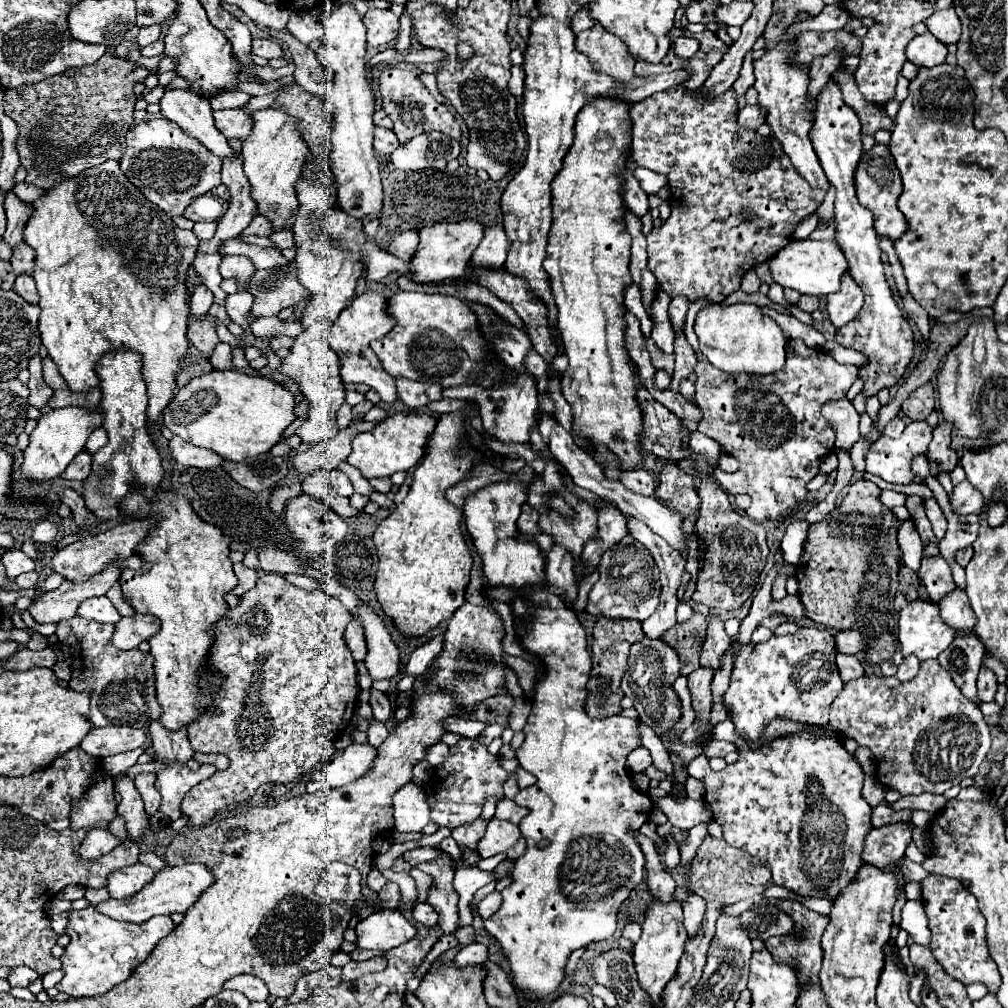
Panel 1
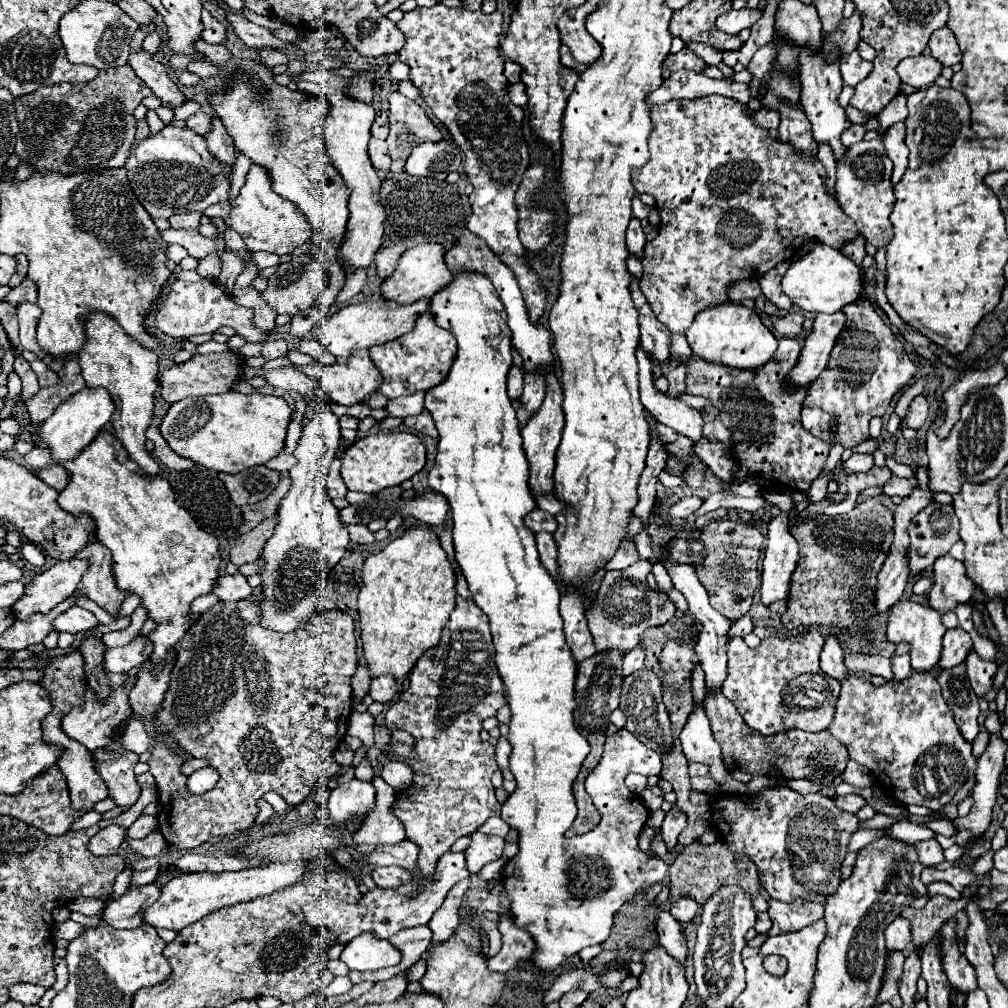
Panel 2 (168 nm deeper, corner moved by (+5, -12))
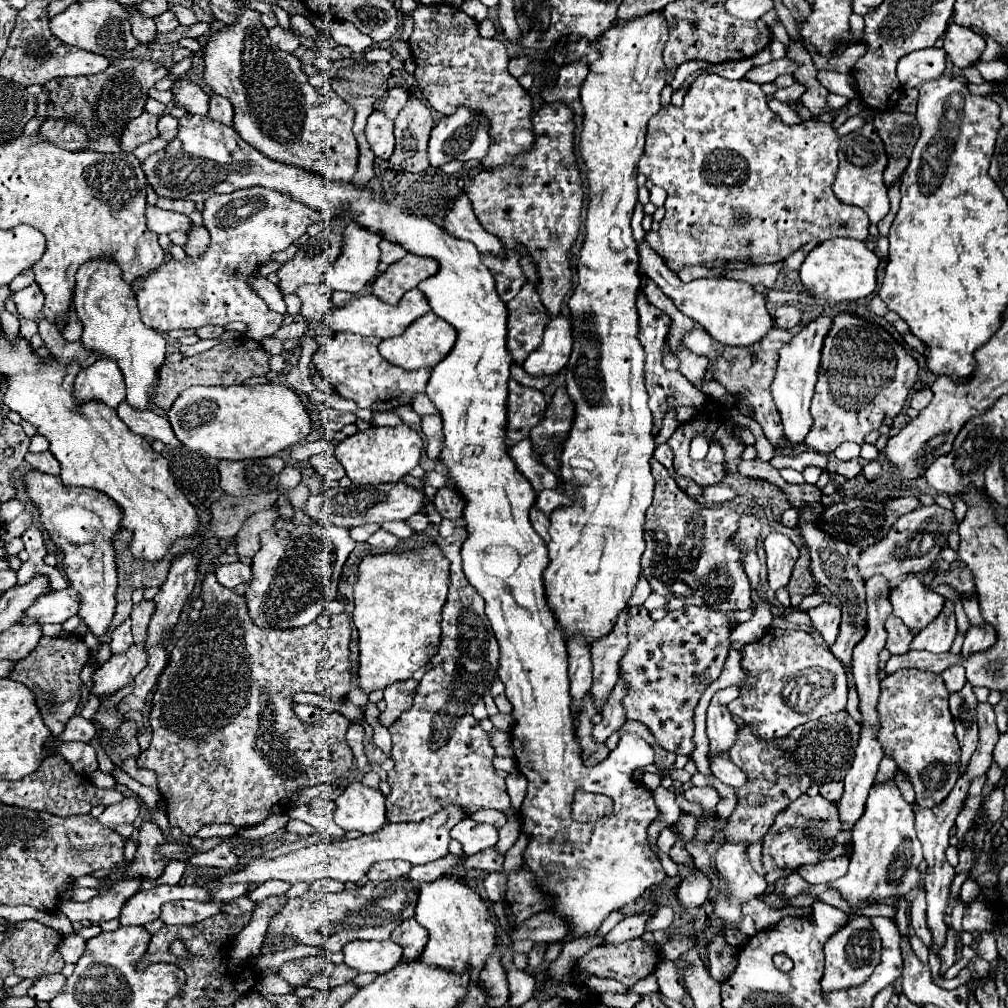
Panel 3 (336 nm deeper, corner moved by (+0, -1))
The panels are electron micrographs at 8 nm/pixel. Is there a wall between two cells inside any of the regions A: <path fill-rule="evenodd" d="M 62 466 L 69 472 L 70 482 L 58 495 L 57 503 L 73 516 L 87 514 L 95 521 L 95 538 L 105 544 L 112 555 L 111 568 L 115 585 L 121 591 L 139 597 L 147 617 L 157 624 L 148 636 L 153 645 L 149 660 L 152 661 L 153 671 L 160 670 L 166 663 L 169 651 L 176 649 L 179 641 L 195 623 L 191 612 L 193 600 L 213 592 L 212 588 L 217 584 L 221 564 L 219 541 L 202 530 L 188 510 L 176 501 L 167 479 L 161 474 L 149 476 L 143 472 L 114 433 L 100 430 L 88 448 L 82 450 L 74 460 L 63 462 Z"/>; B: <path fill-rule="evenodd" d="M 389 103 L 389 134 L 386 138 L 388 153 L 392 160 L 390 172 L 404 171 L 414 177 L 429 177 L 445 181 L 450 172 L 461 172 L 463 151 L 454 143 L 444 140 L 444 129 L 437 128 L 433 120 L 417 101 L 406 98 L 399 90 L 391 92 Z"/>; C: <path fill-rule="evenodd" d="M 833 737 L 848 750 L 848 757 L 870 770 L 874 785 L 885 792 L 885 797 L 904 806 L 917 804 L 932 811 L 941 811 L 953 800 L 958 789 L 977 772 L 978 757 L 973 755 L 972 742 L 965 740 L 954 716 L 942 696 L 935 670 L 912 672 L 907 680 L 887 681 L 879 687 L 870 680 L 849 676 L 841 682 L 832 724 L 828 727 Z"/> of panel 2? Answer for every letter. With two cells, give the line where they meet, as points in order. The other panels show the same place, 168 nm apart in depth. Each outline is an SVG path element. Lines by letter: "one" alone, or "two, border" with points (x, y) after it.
A: one
B: two, border (443, 139), (421, 141), (408, 154), (404, 162), (404, 170)
C: one

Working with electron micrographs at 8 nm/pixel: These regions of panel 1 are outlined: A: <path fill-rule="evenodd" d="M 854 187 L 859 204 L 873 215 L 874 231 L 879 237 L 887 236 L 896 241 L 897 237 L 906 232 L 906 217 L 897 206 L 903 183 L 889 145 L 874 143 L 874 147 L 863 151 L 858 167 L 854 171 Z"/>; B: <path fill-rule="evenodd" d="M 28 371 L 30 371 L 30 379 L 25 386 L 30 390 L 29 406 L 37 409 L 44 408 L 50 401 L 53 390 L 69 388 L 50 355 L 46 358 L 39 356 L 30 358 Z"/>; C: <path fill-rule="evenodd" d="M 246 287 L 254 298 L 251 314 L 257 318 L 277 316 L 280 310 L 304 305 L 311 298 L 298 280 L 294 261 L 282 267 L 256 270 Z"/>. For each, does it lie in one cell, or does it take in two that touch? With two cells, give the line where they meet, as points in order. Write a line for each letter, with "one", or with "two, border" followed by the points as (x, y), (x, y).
A: one
B: two, border (41, 358), (42, 378), (52, 391)
C: one

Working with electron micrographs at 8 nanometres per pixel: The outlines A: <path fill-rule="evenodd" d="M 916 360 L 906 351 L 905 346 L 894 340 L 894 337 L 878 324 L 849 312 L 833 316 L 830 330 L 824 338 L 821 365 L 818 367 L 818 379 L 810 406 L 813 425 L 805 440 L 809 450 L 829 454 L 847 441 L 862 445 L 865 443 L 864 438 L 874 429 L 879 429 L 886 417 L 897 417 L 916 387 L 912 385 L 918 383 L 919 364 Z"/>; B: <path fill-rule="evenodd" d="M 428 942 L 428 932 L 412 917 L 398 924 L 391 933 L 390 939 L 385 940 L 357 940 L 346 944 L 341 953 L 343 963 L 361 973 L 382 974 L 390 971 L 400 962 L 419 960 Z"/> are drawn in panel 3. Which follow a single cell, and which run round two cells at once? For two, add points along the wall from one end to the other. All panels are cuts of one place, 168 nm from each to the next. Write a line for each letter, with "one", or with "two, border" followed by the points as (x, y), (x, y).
A: one
B: two, border (391, 937), (401, 947), (401, 961)

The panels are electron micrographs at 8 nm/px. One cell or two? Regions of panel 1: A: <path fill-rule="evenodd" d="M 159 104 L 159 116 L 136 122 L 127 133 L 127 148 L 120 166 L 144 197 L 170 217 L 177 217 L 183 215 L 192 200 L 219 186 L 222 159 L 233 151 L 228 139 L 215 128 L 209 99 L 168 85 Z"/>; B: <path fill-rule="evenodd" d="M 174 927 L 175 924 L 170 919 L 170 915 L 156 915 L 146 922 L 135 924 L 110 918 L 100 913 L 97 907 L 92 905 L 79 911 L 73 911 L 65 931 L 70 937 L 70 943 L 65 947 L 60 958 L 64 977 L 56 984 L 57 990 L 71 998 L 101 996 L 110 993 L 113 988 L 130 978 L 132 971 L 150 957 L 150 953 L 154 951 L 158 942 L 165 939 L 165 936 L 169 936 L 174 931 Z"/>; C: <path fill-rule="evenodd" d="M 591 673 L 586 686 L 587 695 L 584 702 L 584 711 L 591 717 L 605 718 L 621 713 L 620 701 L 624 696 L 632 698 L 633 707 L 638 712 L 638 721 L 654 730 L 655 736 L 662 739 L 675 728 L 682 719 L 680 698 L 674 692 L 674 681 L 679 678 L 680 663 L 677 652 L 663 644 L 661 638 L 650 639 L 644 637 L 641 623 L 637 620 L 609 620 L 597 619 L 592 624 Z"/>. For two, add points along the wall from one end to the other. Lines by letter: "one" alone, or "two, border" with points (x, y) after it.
A: two, border (159, 116), (165, 116), (175, 121), (221, 159)
B: one
C: two, border (645, 637), (639, 639), (629, 648), (625, 672), (620, 680), (620, 688), (625, 695)

